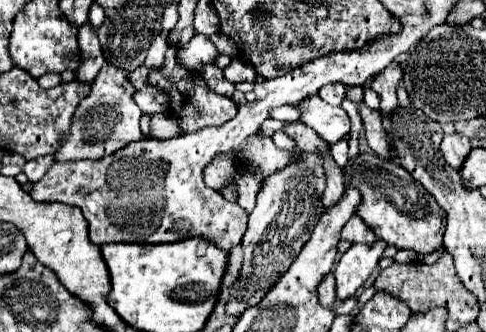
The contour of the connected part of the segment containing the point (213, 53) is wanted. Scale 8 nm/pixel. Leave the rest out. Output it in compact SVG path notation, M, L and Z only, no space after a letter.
M195 34L195 38L191 38L191 42L187 42L183 48L179 48L179 62L181 66L189 68L189 70L199 70L203 64L213 64L217 60L219 52L215 48L215 44L203 36L203 34Z

